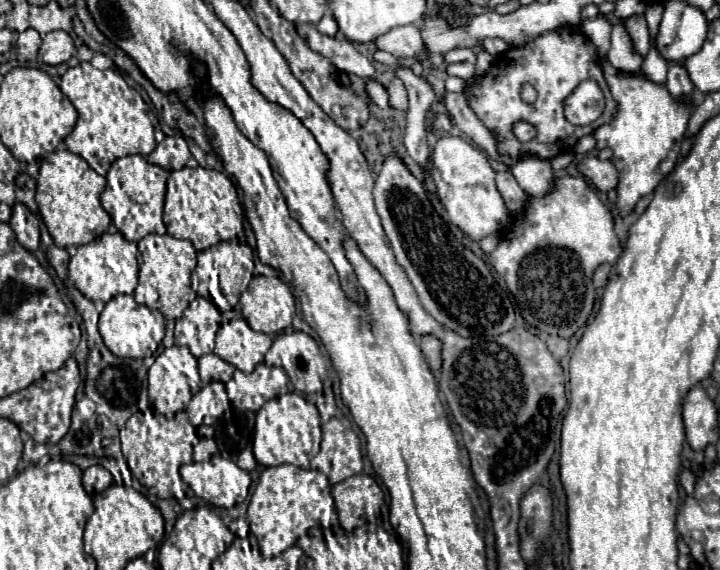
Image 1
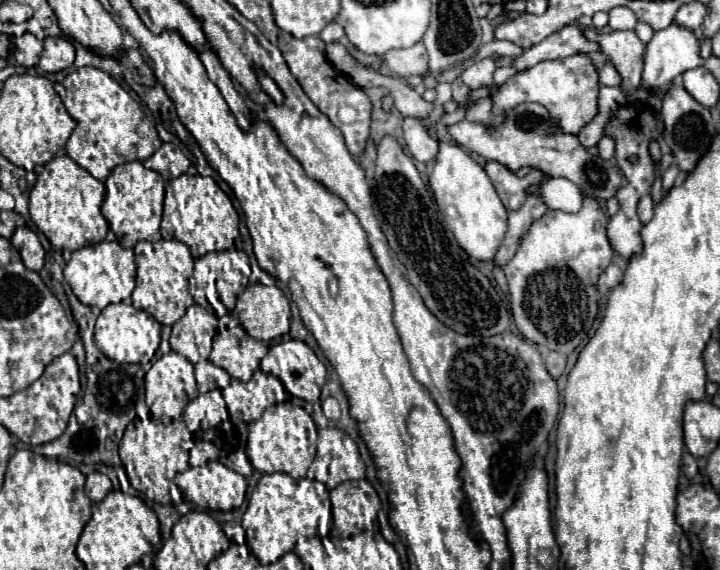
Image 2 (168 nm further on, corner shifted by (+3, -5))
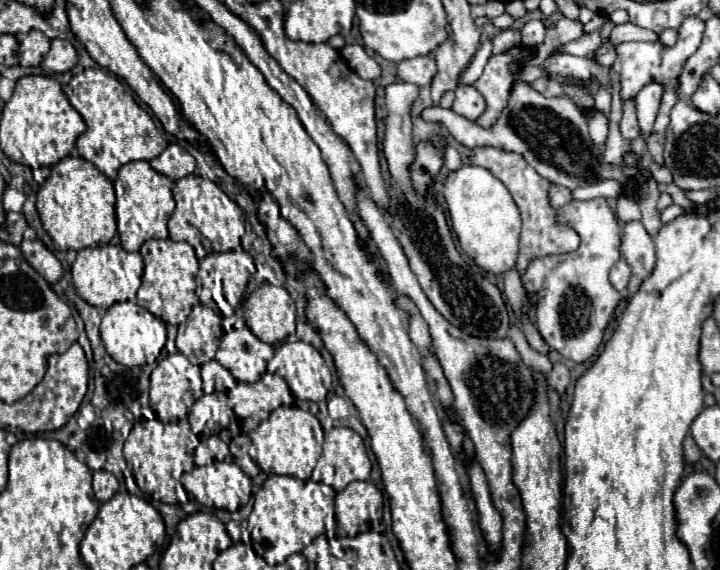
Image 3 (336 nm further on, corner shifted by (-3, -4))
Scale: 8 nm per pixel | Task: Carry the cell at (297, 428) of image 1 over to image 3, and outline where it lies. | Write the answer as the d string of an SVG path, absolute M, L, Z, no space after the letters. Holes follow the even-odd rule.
M277 408L269 414L267 420L259 424L251 434L250 457L259 464L265 474L285 474L299 480L311 478L311 472L322 453L324 440L323 428L319 420L310 412L301 408Z

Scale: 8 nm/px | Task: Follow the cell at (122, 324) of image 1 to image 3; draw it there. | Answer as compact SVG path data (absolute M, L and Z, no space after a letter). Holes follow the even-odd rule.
M117 302L103 316L101 340L107 354L119 364L125 366L155 364L165 346L165 322L153 316L149 310L137 306L135 302Z

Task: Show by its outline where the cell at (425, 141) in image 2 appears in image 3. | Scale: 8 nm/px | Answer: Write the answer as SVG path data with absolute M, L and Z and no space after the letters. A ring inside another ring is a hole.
M447 146L447 150L445 150L445 166L447 166L447 170L449 170L449 172L459 170L459 168L463 166L459 152L457 152L455 148L451 148L451 146Z

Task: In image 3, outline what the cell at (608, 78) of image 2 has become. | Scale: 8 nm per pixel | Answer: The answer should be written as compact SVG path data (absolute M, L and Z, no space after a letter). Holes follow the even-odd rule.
M599 88L597 94L595 94L595 110L603 112L607 116L609 114L609 106L611 106L611 90Z

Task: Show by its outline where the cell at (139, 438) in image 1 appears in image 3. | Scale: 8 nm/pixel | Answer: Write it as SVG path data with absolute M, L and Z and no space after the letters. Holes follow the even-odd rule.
M147 391L143 394L143 418L135 422L129 438L125 440L123 454L144 496L146 494L152 500L167 504L184 504L188 496L180 478L194 467L193 454L199 443L199 436L192 432L188 420L171 424L161 422L151 410Z

